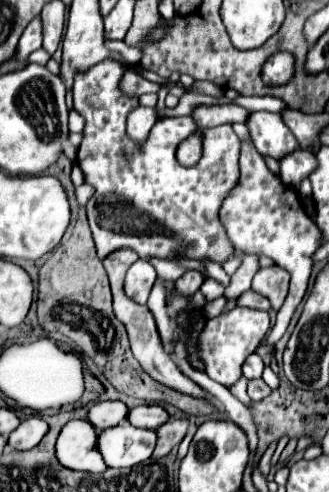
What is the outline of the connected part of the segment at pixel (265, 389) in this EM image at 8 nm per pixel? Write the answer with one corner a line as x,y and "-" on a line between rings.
252,379
248,381
248,395
252,401
262,401
264,397
268,397
272,391
270,387
262,381
262,379

